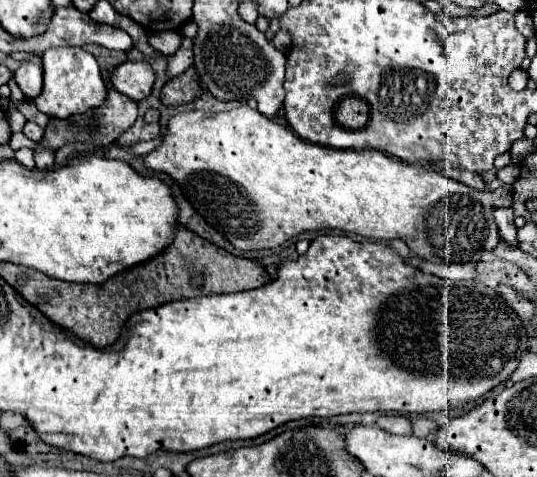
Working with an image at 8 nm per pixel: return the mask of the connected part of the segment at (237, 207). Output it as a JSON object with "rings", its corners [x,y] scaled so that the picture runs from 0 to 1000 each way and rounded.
{"rings":[[[447,222],[447,226],[432,226],[425,235],[380,235],[380,231],[346,231],[335,235],[328,243],[317,247],[313,264],[309,264],[309,281],[302,285],[302,298],[294,310],[287,310],[279,323],[264,327],[268,331],[268,348],[276,348],[287,361],[305,361],[313,365],[335,394],[339,407],[346,411],[346,419],[365,436],[365,444],[402,482],[410,486],[436,520],[443,524],[488,524],[488,520],[514,520],[525,507],[533,507],[536,499],[566,486],[566,482],[603,482],[603,478],[626,478],[626,482],[641,482],[641,486],[659,486],[667,495],[682,495],[682,499],[696,499],[696,503],[752,503],[760,512],[760,520],[801,549],[816,549],[816,553],[864,553],[864,549],[890,549],[894,545],[894,528],[898,524],[916,524],[931,495],[927,495],[927,478],[924,465],[916,457],[916,436],[924,436],[924,415],[950,407],[950,390],[927,394],[924,403],[905,403],[905,398],[883,398],[872,394],[812,356],[801,356],[797,348],[786,344],[756,344],[741,331],[719,327],[704,314],[626,314],[626,310],[611,310],[611,306],[592,306],[592,302],[577,302],[570,294],[562,294],[559,285],[551,285],[544,273],[514,260],[510,252],[488,243],[477,231],[466,231],[462,222]]]}

